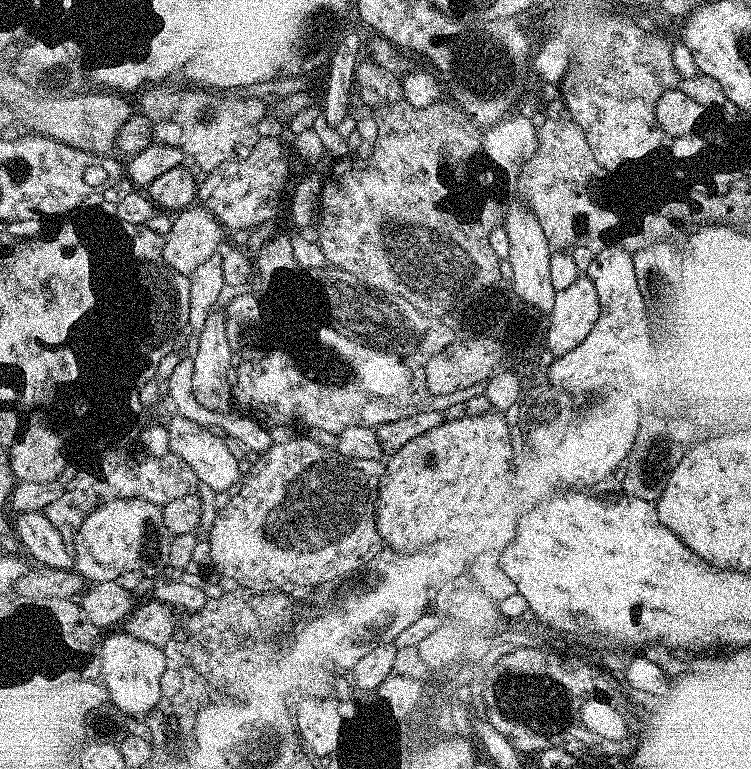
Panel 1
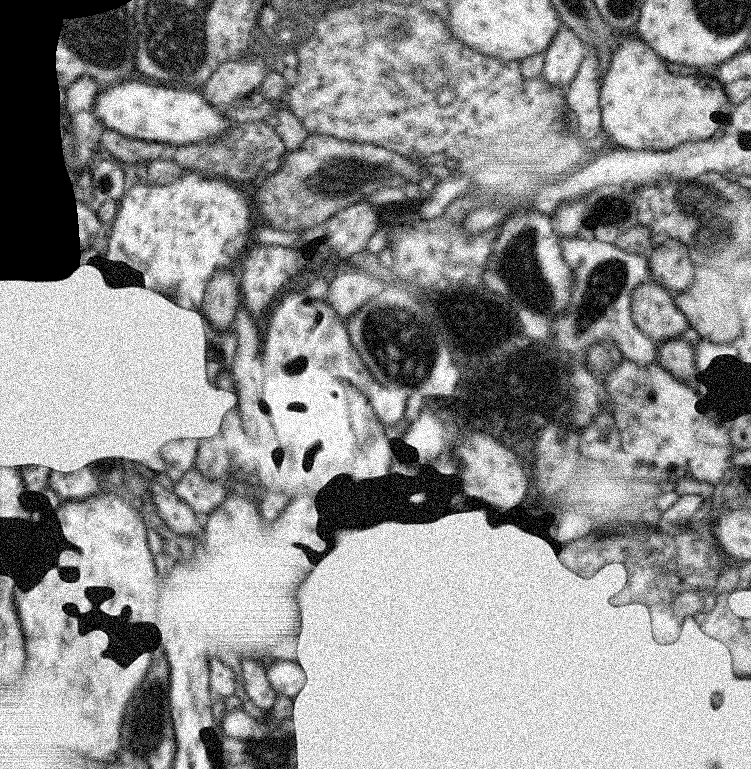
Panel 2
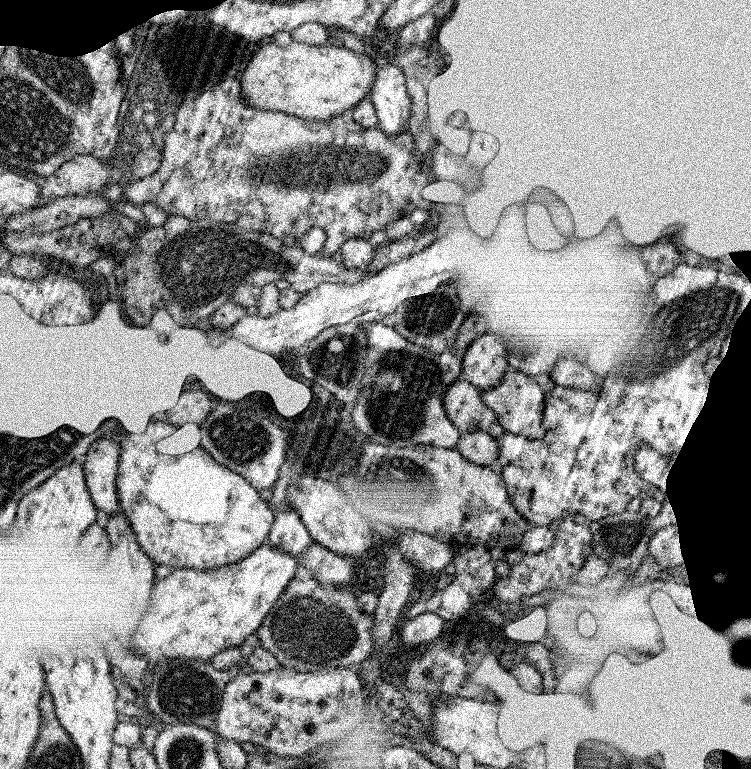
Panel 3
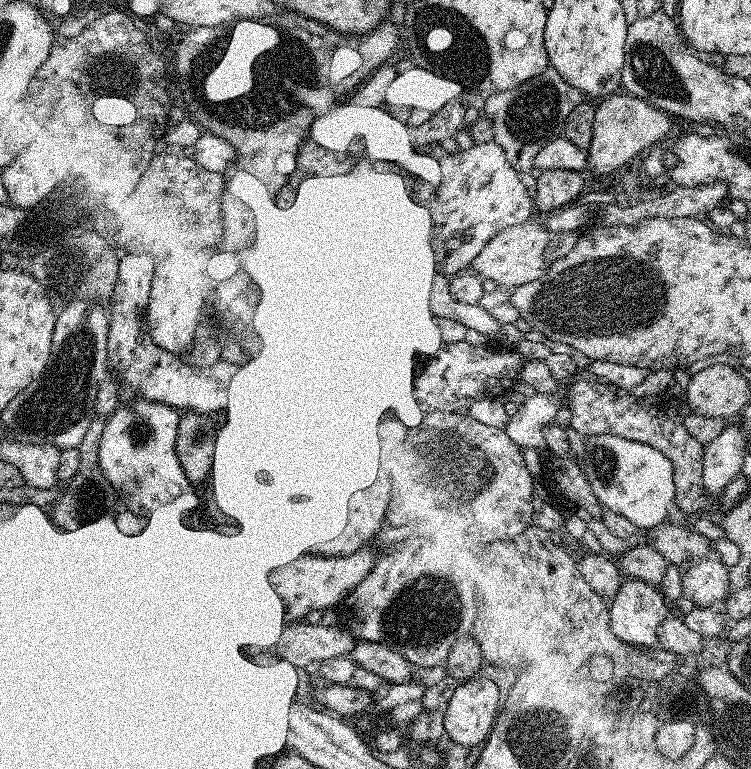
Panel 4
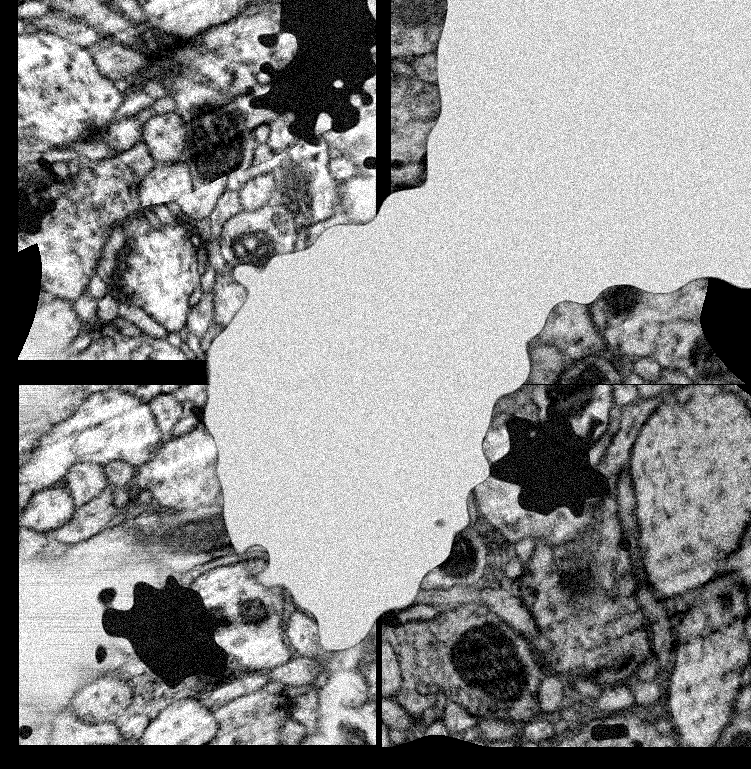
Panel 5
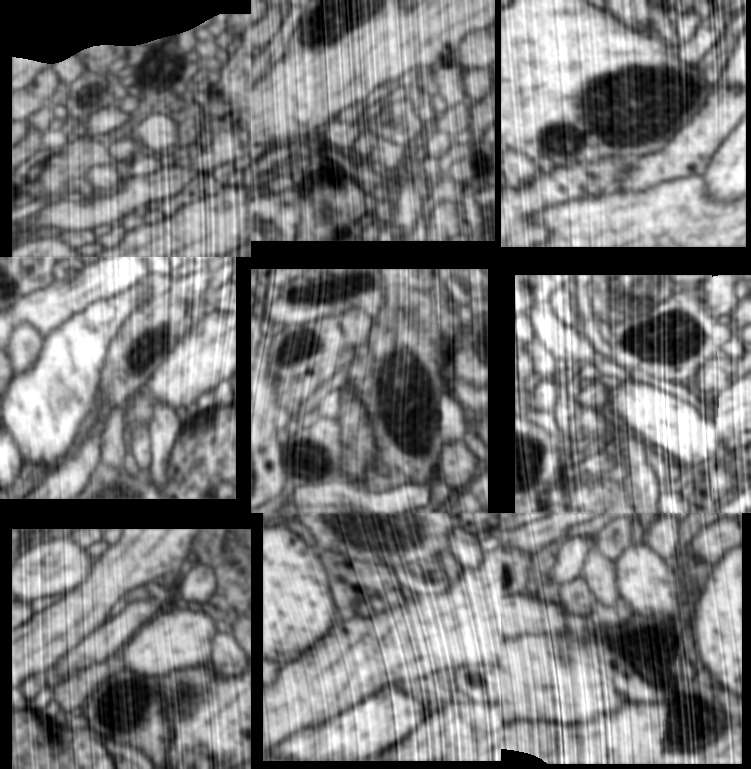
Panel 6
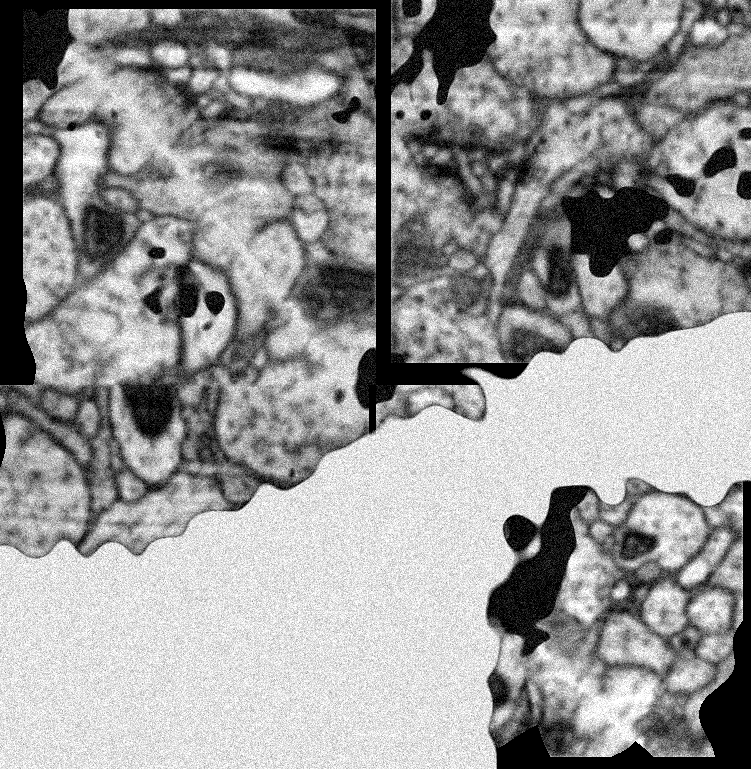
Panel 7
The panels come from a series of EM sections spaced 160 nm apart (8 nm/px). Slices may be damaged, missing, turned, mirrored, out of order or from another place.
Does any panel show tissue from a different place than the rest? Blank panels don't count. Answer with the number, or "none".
6

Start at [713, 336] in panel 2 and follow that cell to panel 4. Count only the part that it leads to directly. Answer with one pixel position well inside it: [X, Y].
[509, 255]

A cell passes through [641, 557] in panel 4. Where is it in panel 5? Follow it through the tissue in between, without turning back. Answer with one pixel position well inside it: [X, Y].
[91, 519]

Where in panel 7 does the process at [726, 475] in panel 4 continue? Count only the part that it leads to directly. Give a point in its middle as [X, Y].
[697, 571]

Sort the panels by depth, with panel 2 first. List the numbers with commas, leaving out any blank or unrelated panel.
2, 3, 5, 7, 1, 4

